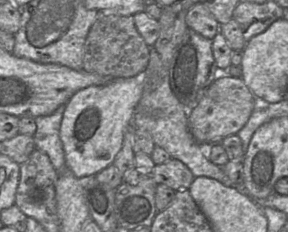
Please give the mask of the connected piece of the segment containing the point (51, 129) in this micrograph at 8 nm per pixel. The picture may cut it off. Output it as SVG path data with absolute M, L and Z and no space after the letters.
M61 105L50 115L34 118L37 125L34 135L36 147L48 155L59 174L67 169L63 143L60 138L65 106Z

